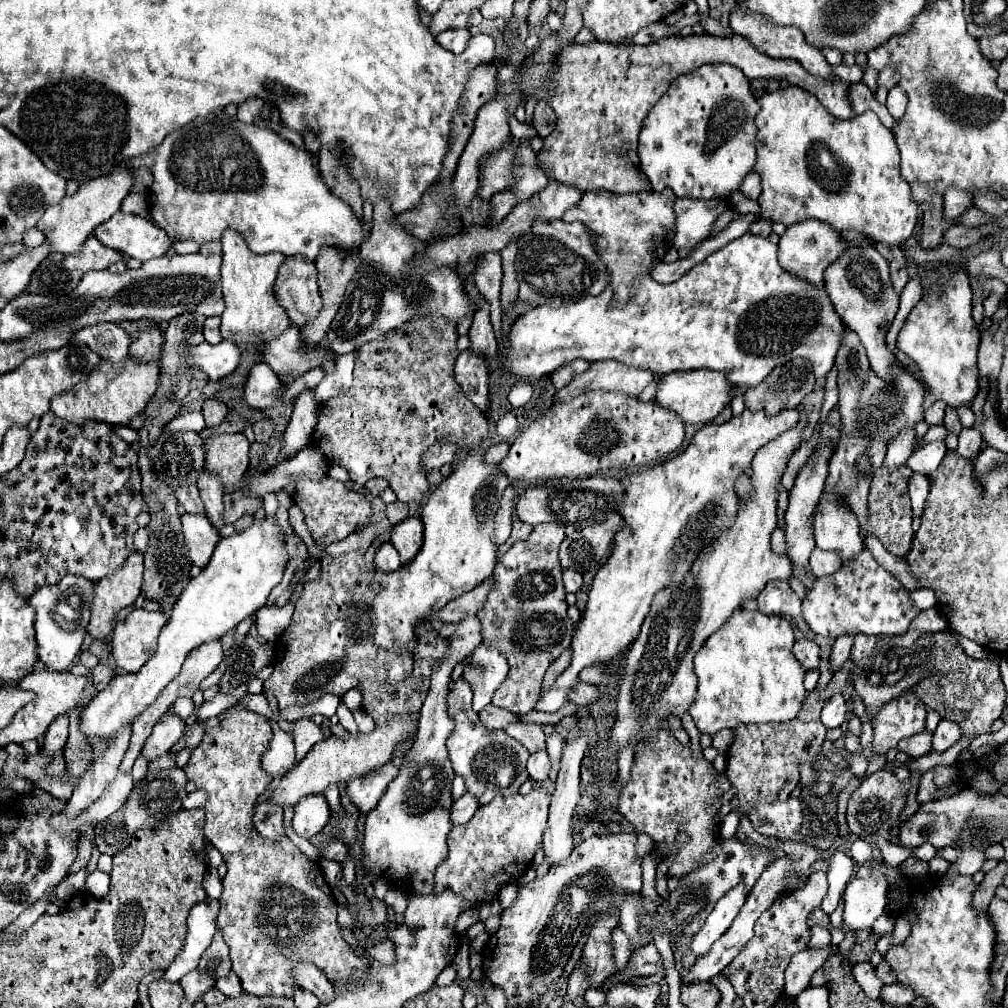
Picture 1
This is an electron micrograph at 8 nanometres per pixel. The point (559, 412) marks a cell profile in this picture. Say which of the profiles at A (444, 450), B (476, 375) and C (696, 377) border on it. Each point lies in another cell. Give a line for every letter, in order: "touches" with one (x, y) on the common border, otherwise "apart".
A: apart
B: apart
C: touches (670, 409)

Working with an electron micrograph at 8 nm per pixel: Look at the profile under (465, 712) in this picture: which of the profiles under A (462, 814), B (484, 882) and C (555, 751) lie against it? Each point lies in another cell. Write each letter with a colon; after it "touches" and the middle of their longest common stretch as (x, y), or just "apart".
A: touches (475, 797)
B: touches (498, 795)
C: apart

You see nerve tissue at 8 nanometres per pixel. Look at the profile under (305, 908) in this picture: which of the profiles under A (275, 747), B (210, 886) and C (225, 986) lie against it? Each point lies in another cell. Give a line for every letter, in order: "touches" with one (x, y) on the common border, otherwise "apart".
A: touches (261, 756)
B: touches (222, 889)
C: touches (239, 979)

